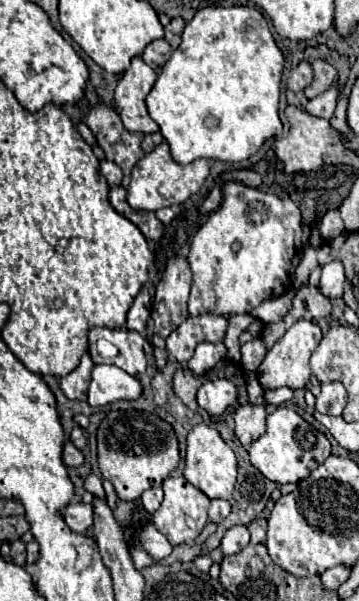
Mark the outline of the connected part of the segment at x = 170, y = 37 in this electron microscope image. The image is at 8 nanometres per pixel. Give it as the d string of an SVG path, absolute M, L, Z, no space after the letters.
M174 18L174 20L170 20L170 24L164 28L164 40L172 46L172 48L176 48L178 44L180 44L180 36L182 36L182 30L184 30L184 20L182 18Z

